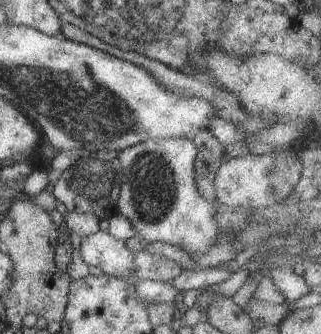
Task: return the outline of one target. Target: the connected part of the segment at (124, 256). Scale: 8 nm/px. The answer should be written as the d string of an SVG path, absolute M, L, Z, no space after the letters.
M97 231L83 237L80 245L81 259L87 266L100 267L103 274L121 277L133 271L135 253L129 251L126 243L113 239L105 231Z

